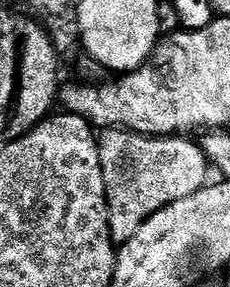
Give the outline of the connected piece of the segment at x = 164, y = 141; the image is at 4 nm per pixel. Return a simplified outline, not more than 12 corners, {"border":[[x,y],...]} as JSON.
{"border":[[99,135],[113,242],[209,185],[184,136]]}

